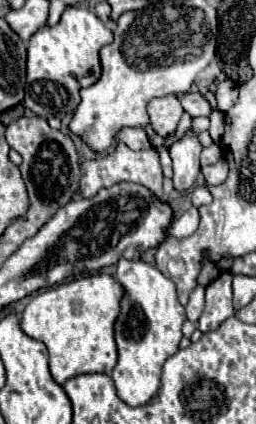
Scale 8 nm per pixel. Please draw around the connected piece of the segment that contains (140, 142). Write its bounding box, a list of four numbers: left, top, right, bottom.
[117,127,151,149]

